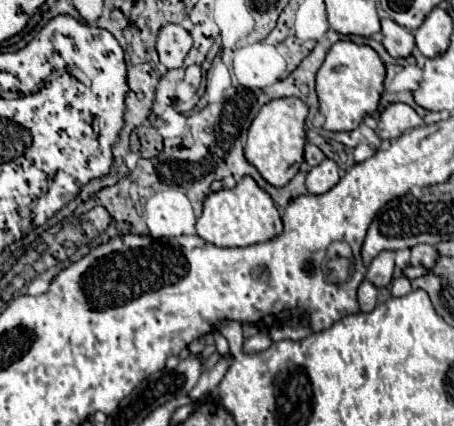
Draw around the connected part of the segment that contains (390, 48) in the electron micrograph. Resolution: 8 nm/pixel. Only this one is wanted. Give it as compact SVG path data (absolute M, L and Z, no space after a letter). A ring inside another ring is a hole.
M381 18L381 44L395 58L407 58L415 48L413 34L391 18Z

